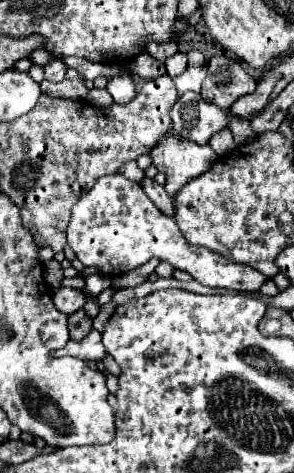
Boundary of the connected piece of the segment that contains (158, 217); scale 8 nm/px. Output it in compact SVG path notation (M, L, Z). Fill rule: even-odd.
M104 175L94 187L84 193L72 207L72 221L68 225L68 245L86 267L98 267L108 277L124 275L152 257L170 263L176 269L190 273L206 287L224 287L236 291L260 291L268 281L266 275L242 263L232 263L210 249L192 247L172 217L166 217L146 195L138 183L128 181L124 175Z

